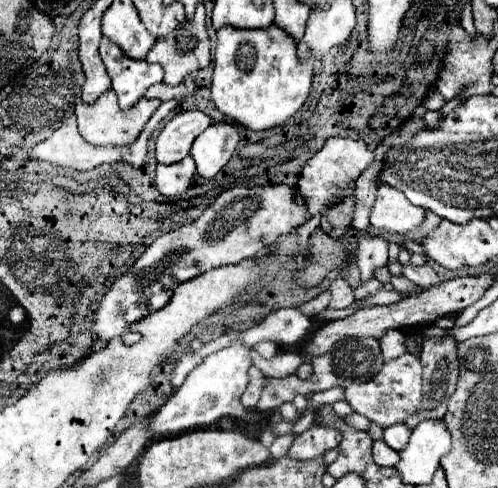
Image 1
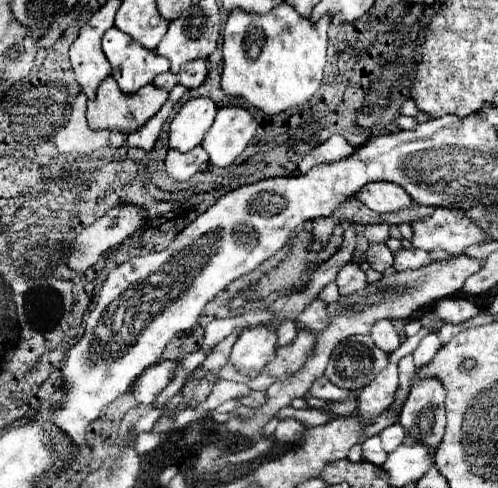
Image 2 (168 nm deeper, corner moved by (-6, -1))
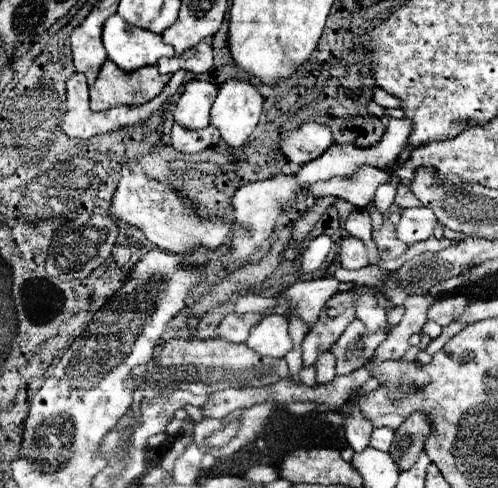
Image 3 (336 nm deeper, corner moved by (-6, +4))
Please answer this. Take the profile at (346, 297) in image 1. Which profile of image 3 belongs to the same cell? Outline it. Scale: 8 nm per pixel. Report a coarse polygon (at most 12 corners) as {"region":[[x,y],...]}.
{"region":[[354,236],[342,238],[340,264],[358,270],[368,264],[366,248]]}

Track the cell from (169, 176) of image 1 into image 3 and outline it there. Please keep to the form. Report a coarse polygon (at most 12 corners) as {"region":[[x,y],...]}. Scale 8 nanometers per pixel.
{"region":[[174,122],[172,148],[196,154],[214,146],[214,128],[186,130]]}

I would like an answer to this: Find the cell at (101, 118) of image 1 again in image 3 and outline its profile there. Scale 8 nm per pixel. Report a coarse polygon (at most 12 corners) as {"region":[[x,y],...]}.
{"region":[[106,60],[94,86],[94,112],[140,106],[168,84],[156,66],[124,74]]}

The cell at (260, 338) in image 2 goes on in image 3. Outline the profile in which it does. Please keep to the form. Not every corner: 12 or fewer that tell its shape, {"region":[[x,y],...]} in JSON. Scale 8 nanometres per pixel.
{"region":[[264,316],[244,342],[260,356],[284,358],[292,348],[288,320]]}

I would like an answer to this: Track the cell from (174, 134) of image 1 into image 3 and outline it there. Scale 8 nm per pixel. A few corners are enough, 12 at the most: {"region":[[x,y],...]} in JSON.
{"region":[[188,82],[174,120],[190,130],[206,128],[218,86]]}

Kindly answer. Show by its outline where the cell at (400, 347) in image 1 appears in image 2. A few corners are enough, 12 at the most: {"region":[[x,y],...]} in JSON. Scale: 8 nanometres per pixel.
{"region":[[376,321],[370,337],[386,353],[400,347],[390,321]]}

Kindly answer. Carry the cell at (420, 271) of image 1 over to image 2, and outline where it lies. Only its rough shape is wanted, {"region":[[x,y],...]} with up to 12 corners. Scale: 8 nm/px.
{"region":[[404,249],[394,253],[396,271],[420,269],[430,263],[424,249]]}

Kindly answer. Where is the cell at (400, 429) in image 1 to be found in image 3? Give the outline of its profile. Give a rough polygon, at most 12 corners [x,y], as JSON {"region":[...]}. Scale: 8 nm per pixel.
{"region":[[374,428],[370,446],[386,452],[394,440],[392,428]]}

